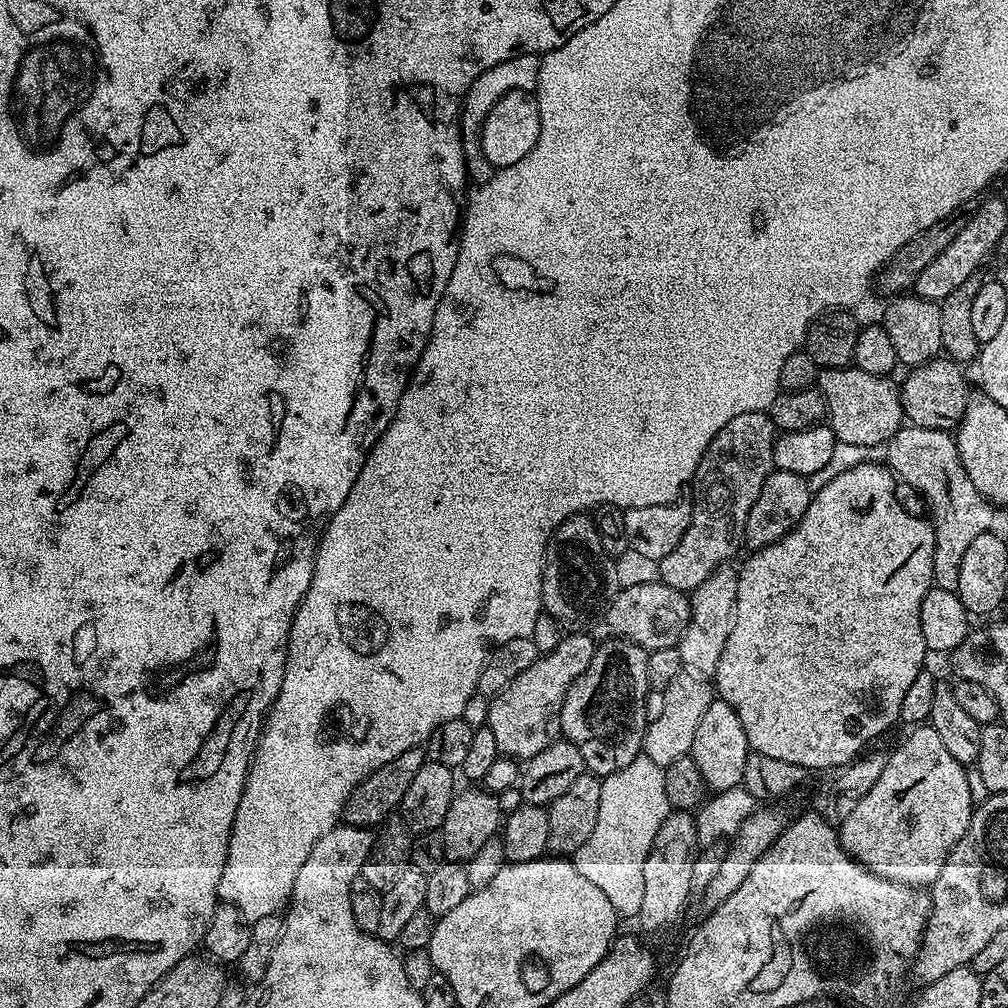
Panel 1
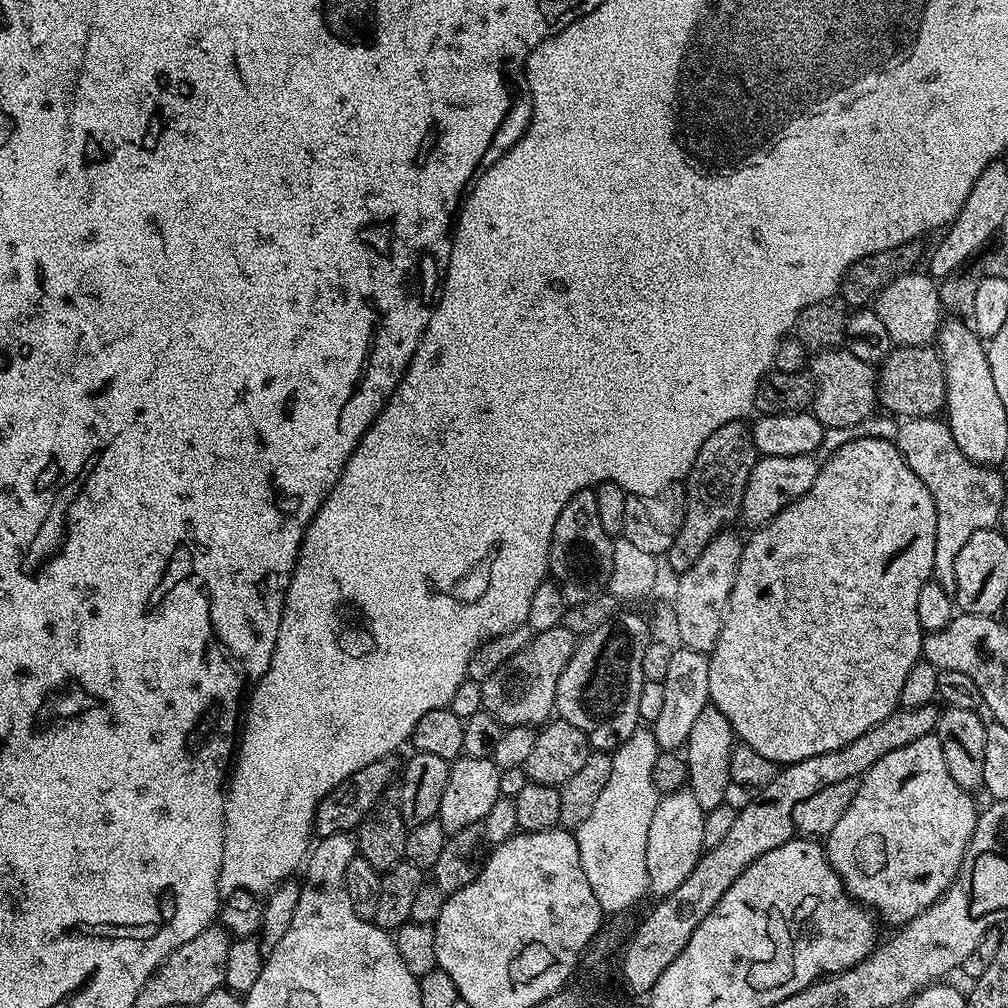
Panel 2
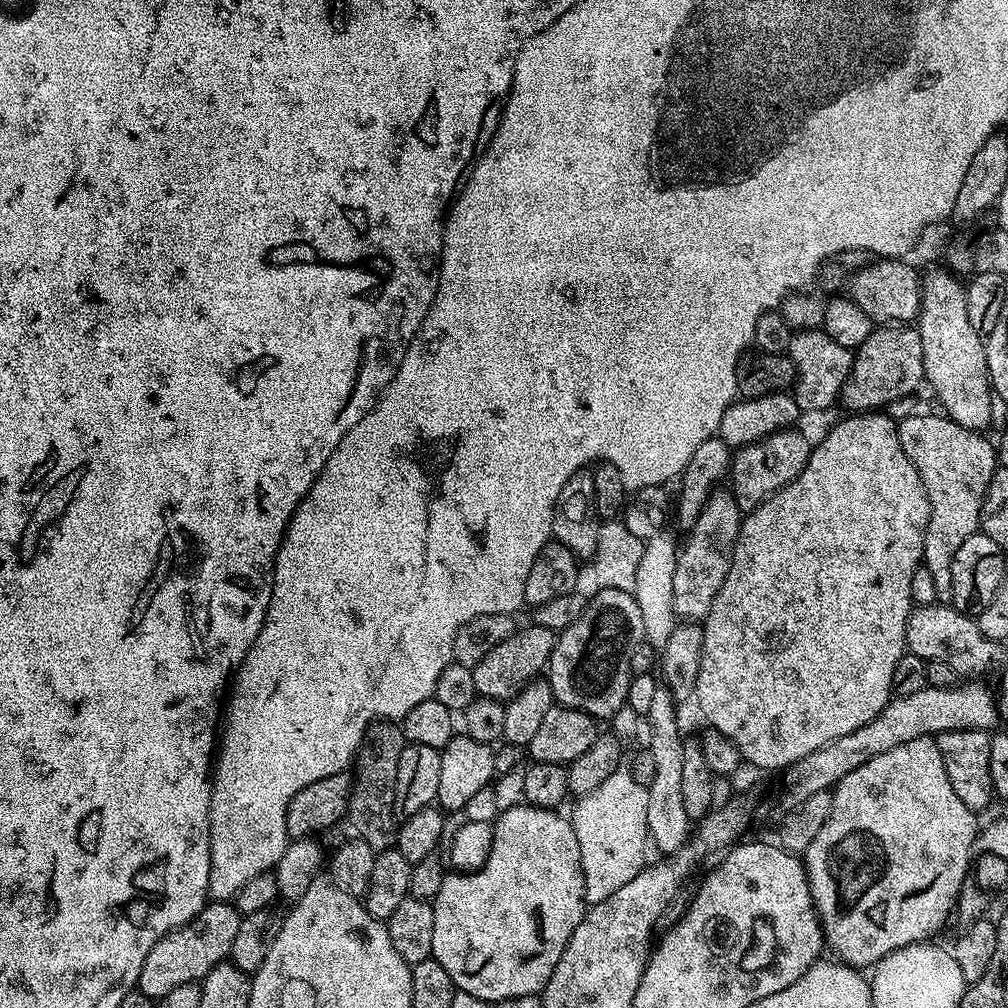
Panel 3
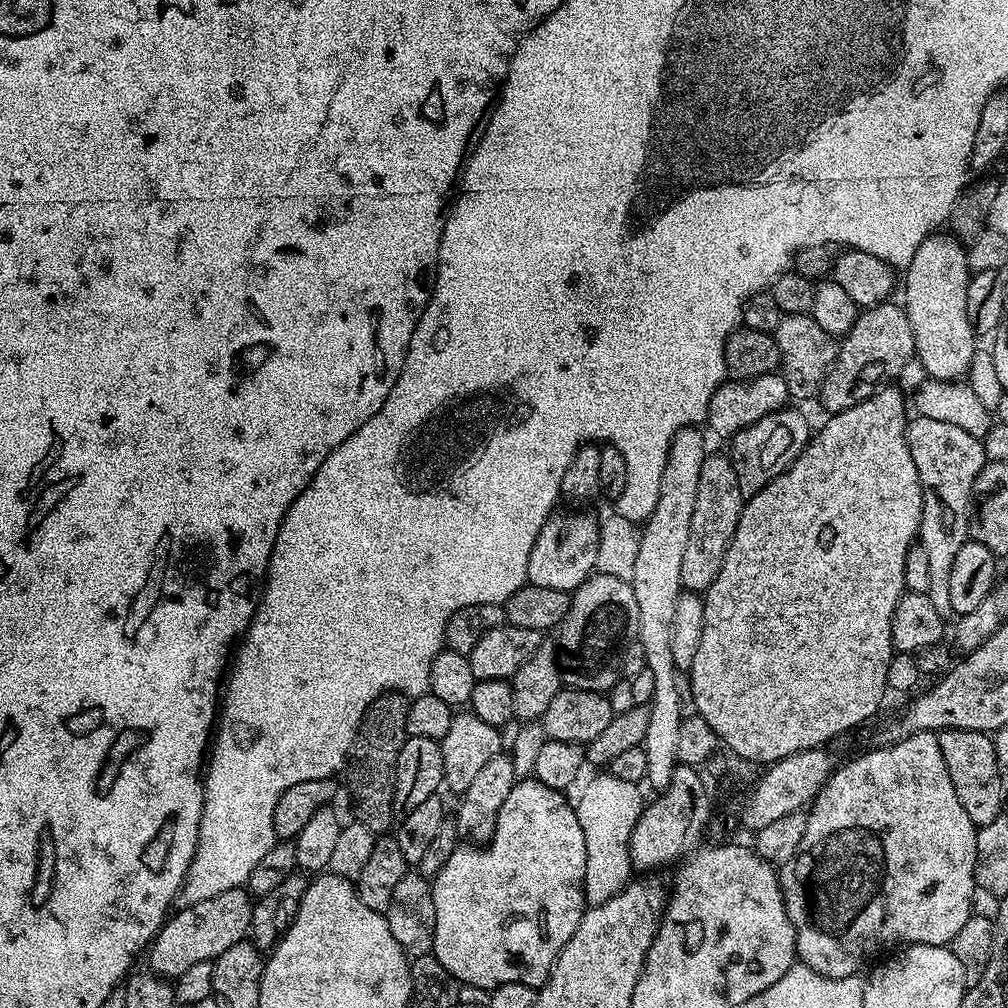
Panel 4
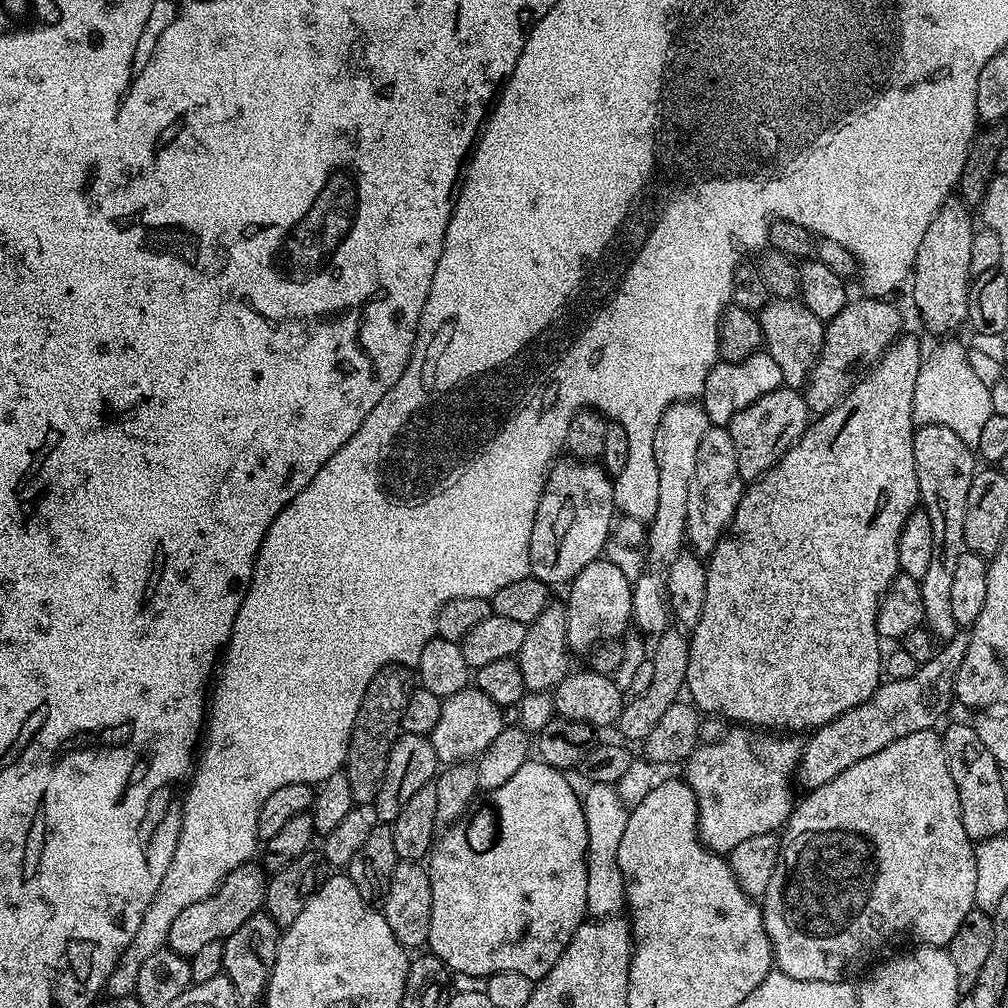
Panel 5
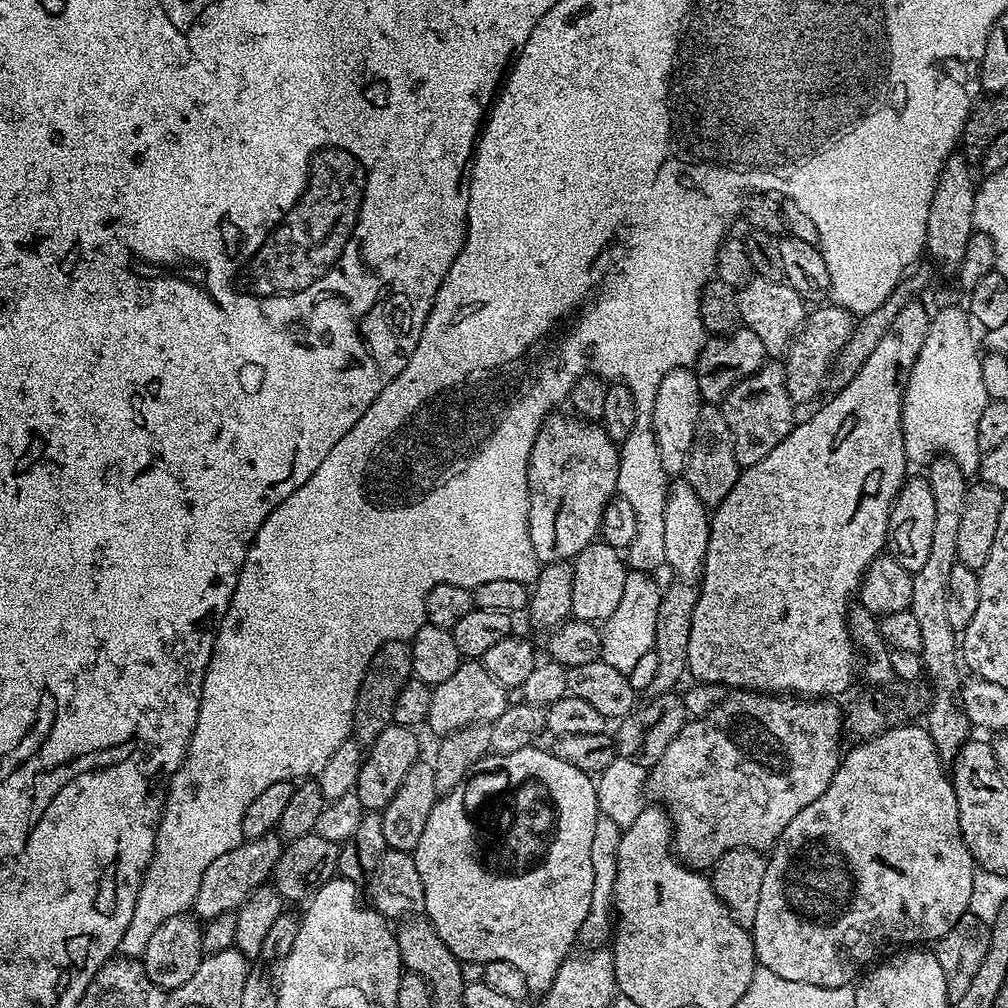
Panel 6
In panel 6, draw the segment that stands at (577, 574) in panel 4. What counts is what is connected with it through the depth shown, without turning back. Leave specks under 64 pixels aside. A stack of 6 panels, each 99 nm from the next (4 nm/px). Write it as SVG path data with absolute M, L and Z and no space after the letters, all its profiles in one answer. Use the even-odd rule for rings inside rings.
M552 414L545 419L543 426L538 430L538 438L534 438L534 446L530 450L530 458L528 459L528 529L530 530L530 546L532 547L533 557L541 565L562 562L563 560L571 562L576 559L579 552L586 550L586 546L597 539L598 533L601 531L603 512L617 495L616 483L618 482L620 462L618 444L607 436L606 430L599 423L585 422L583 419L573 418L571 415L568 415L569 417L560 415Z

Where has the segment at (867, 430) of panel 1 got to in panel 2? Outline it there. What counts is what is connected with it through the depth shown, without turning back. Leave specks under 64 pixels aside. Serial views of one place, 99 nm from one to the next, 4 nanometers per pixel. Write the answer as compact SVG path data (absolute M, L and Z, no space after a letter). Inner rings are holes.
M820 350L813 356L816 357L813 360L811 357L810 375L816 385L816 394L812 397L810 411L825 429L856 428L872 411L877 411L878 376L873 365L862 362L862 358L854 358L854 354L846 350Z

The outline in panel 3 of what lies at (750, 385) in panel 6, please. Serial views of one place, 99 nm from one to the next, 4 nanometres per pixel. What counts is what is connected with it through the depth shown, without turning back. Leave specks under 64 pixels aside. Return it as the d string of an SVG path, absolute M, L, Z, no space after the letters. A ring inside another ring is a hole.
M785 430L767 436L765 440L759 440L753 444L747 444L735 453L730 469L730 491L735 496L741 513L747 514L755 510L759 504L766 502L776 492L794 482L798 474L806 466L810 458L813 445L797 430Z

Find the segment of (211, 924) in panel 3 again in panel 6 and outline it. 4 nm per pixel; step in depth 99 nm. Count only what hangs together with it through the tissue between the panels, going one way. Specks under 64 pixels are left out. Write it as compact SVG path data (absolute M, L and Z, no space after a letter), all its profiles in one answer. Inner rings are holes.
M270 831L262 838L244 840L234 850L226 850L226 854L214 858L214 862L206 866L206 874L202 874L191 911L204 922L218 918L219 915L235 913L254 890L271 881L278 858L284 853L284 846L285 841L275 831Z

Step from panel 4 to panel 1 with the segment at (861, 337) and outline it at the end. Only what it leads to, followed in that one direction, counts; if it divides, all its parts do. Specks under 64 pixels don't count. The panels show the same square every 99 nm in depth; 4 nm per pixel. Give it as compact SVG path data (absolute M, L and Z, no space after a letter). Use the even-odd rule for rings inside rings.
M937 358L929 360L927 364L913 367L912 372L905 378L900 388L900 401L904 407L904 415L907 423L914 428L929 428L930 430L942 430L952 432L960 427L960 419L966 414L966 406L970 399L968 384L964 381L965 369L954 360Z

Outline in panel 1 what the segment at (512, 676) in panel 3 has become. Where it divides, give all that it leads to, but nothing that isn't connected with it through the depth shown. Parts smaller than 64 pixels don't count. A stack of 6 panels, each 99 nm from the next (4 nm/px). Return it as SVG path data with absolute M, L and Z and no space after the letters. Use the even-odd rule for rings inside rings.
M576 630L565 635L554 650L541 655L534 666L522 670L506 690L489 699L486 727L494 734L501 757L527 762L561 735L560 715L566 694L586 666L590 666L590 658L594 658L596 653L597 641L588 634L587 631Z

